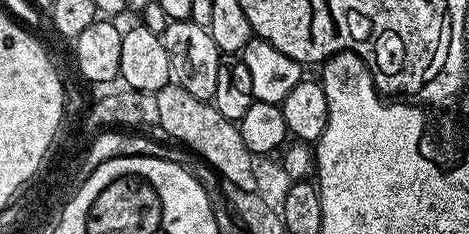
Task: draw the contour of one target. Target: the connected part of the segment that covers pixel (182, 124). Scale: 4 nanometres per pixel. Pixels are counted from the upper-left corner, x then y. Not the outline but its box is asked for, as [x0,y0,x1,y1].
[155,83,255,193]

